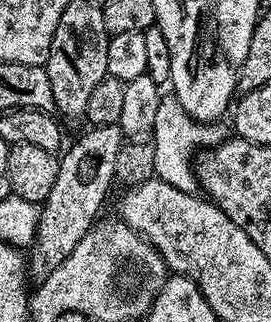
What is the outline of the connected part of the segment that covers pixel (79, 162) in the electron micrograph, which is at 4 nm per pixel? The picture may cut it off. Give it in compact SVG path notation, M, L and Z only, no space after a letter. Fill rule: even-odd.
M117 125L90 126L59 159L59 177L55 177L55 185L41 207L41 216L37 226L37 235L33 246L27 251L27 271L34 280L46 279L92 232L98 222L97 214L105 203L105 194L109 186L114 186L115 157L119 157L119 149L123 142L121 129Z

